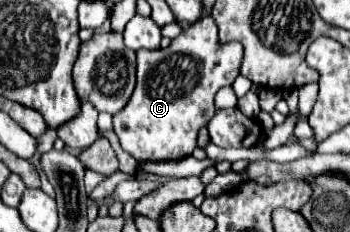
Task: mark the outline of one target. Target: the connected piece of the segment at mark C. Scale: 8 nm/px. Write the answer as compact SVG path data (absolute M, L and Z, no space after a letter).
M203 17L195 25L185 27L167 49L139 49L135 91L125 109L113 115L113 131L121 147L139 163L189 157L197 147L199 129L205 127L215 113L215 93L231 85L239 75L241 57L241 43L219 45L213 17Z

